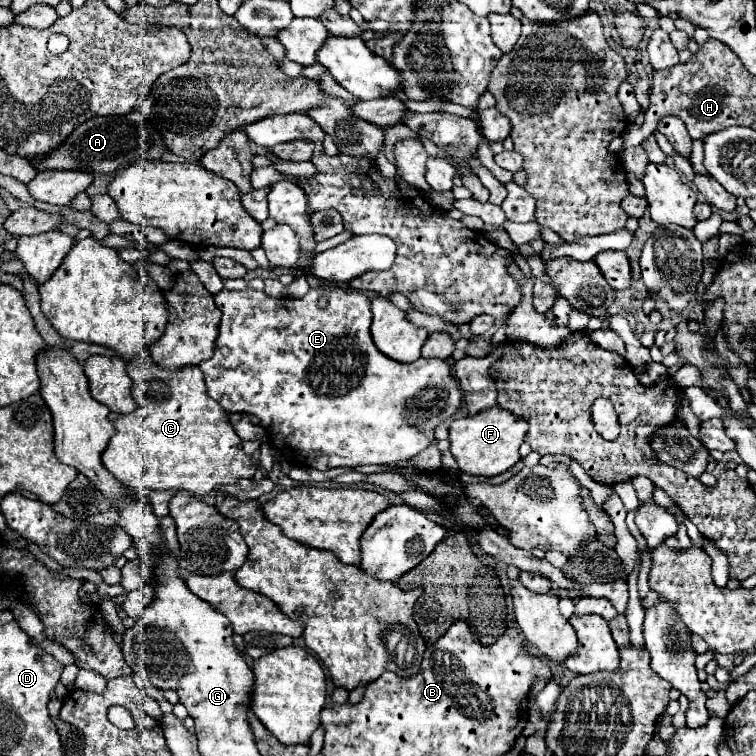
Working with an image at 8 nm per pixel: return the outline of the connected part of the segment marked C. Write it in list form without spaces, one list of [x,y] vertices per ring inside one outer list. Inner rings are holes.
[[[135,356],[127,365],[127,373],[132,379],[132,397],[135,399],[135,412],[117,414],[111,412],[111,422],[117,428],[117,434],[109,440],[101,460],[103,466],[127,488],[133,492],[145,490],[189,490],[197,496],[209,494],[215,486],[235,484],[241,478],[253,478],[257,464],[241,448],[241,438],[235,434],[233,426],[225,418],[227,412],[207,396],[203,382],[203,372],[199,366],[183,366],[173,370],[173,374],[153,360]]]

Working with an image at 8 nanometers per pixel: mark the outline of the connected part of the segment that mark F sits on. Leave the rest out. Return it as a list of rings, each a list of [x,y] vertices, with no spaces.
[[[487,408],[473,418],[453,420],[449,426],[451,454],[457,460],[461,472],[471,476],[497,476],[509,470],[519,458],[519,446],[527,432],[527,422],[503,408]]]

